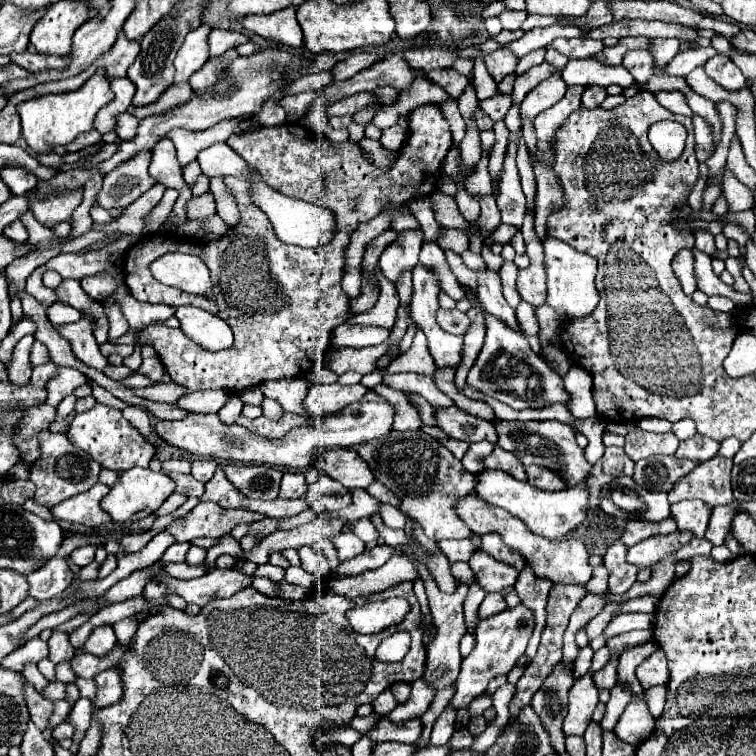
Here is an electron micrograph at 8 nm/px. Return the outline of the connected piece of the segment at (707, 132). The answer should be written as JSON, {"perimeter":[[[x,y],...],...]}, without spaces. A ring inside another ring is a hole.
{"perimeter":[[[693,114],[693,126],[695,126],[695,156],[699,162],[707,162],[715,152],[713,126],[699,114]]]}

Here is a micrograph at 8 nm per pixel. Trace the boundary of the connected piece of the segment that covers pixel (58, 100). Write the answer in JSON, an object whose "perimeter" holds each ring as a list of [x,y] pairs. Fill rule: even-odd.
{"perimeter":[[[97,72],[87,80],[87,84],[75,92],[65,92],[65,94],[47,94],[41,98],[33,98],[29,102],[21,102],[17,106],[17,112],[21,116],[21,126],[23,126],[23,138],[27,146],[35,154],[47,154],[55,152],[59,146],[71,144],[77,136],[87,134],[93,128],[97,112],[107,106],[113,100],[113,92],[109,88],[109,80]]]}

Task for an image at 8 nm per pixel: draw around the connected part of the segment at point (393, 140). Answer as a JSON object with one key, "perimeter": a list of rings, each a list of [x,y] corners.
{"perimeter":[[[398,125],[382,130],[381,144],[390,150],[399,150],[406,140],[406,130]]]}

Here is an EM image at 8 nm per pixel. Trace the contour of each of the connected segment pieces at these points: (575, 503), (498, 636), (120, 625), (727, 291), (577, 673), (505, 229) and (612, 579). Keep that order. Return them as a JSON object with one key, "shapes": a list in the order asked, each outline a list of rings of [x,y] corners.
{"shapes":[[[[483,470],[481,474],[477,474],[475,494],[489,504],[505,508],[507,512],[517,516],[531,532],[537,532],[537,536],[545,536],[547,540],[559,540],[567,536],[587,518],[589,510],[589,490],[585,488],[585,484],[577,484],[577,488],[565,488],[559,492],[545,492],[533,488],[529,482],[513,480],[513,476],[501,470]]],[[[523,604],[515,608],[507,608],[495,616],[489,616],[477,624],[475,630],[475,648],[473,652],[463,658],[459,678],[455,682],[455,694],[451,698],[453,708],[467,708],[469,702],[477,696],[481,696],[487,688],[487,684],[497,676],[507,676],[511,668],[517,664],[519,656],[523,656],[527,640],[533,632],[533,612],[525,608]]],[[[125,618],[125,620],[121,620],[121,622],[117,622],[115,624],[115,636],[117,636],[117,640],[119,640],[119,644],[123,644],[123,646],[129,646],[129,644],[133,644],[133,618]]],[[[693,250],[695,254],[695,278],[697,278],[697,288],[701,292],[705,292],[707,296],[729,296],[735,306],[749,306],[751,304],[751,298],[747,294],[739,294],[735,292],[731,286],[727,286],[713,270],[711,270],[711,256],[699,252],[699,250]]],[[[589,646],[583,648],[583,650],[579,650],[579,656],[577,656],[575,666],[573,666],[573,678],[575,680],[583,678],[589,672],[589,668],[591,668],[591,656],[593,656],[593,650]]],[[[502,223],[499,228],[497,228],[497,230],[493,232],[493,234],[491,234],[490,237],[487,237],[484,240],[484,244],[492,246],[494,243],[497,242],[501,245],[510,243],[511,239],[517,231],[518,230],[514,226]]],[[[617,540],[613,546],[607,548],[607,554],[603,558],[603,564],[607,566],[609,570],[609,590],[613,594],[625,594],[631,584],[637,580],[637,566],[635,564],[629,564],[625,560],[625,554],[627,554],[627,546]]]]}

